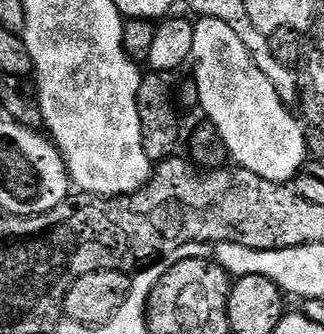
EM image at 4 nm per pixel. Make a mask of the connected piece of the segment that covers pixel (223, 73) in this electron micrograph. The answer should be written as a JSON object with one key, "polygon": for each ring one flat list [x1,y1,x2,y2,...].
{"polygon":[[199,18,194,23,194,32,192,80,199,87,198,107,207,115,206,119,217,132,221,146,229,158,230,155,234,158,233,162,237,166,256,173,256,177,264,177,264,181,289,184,308,162,308,140,299,116,290,112,293,110,280,97,280,93,276,93,272,81,268,81,268,77,260,73,256,61,252,61,244,41,240,41,240,37,236,37,236,33,232,33,231,27,224,25,224,21]]}

